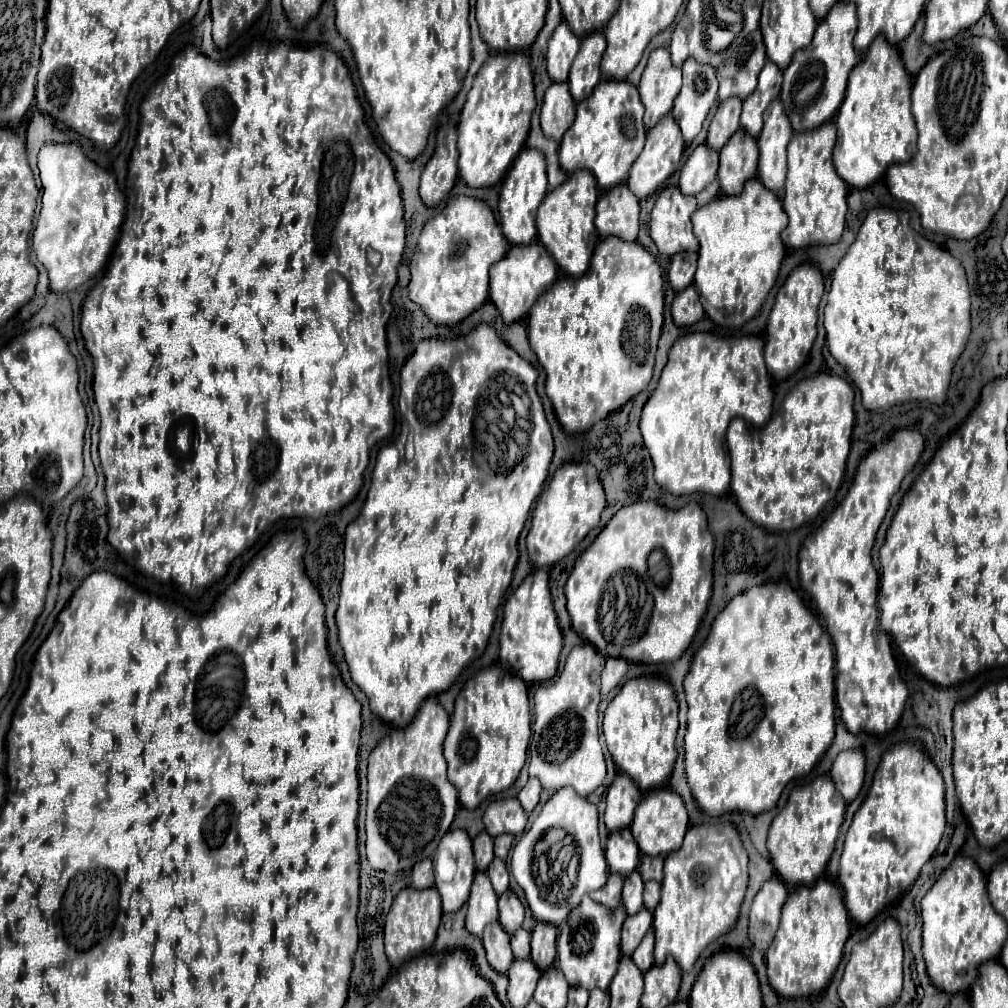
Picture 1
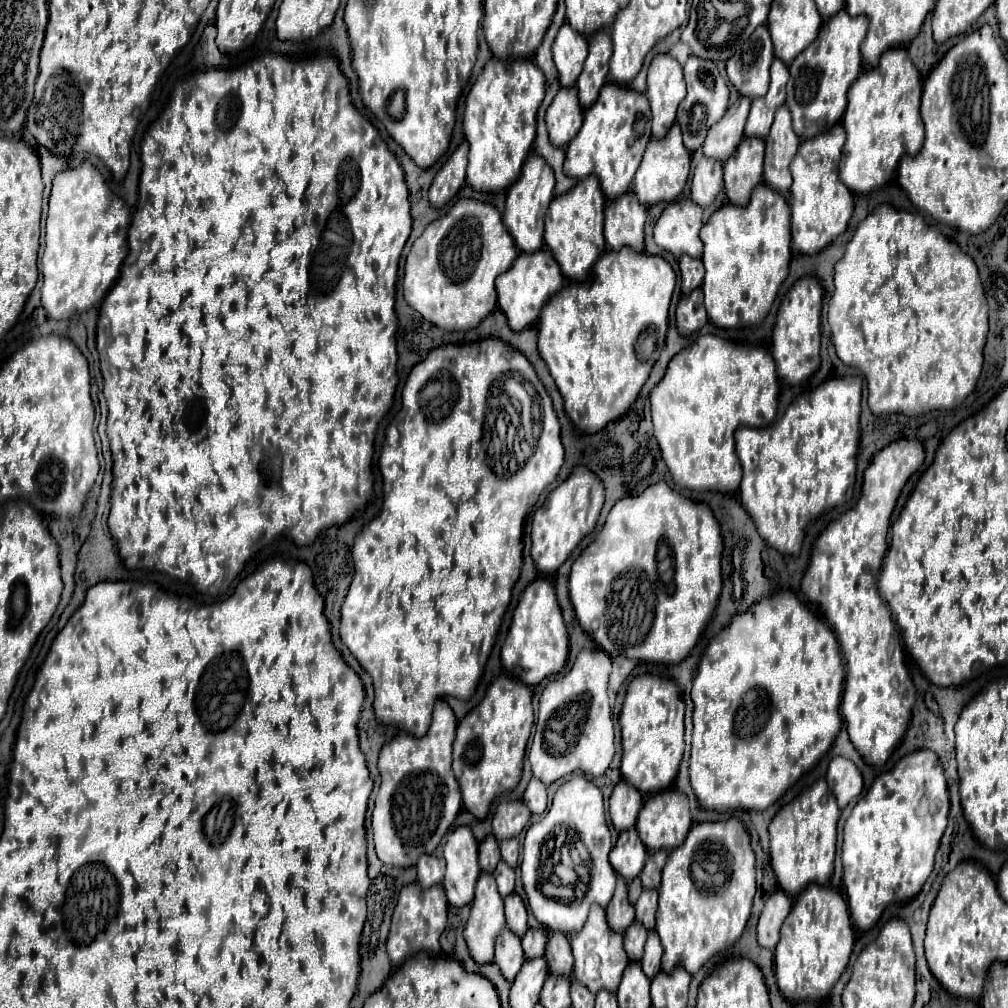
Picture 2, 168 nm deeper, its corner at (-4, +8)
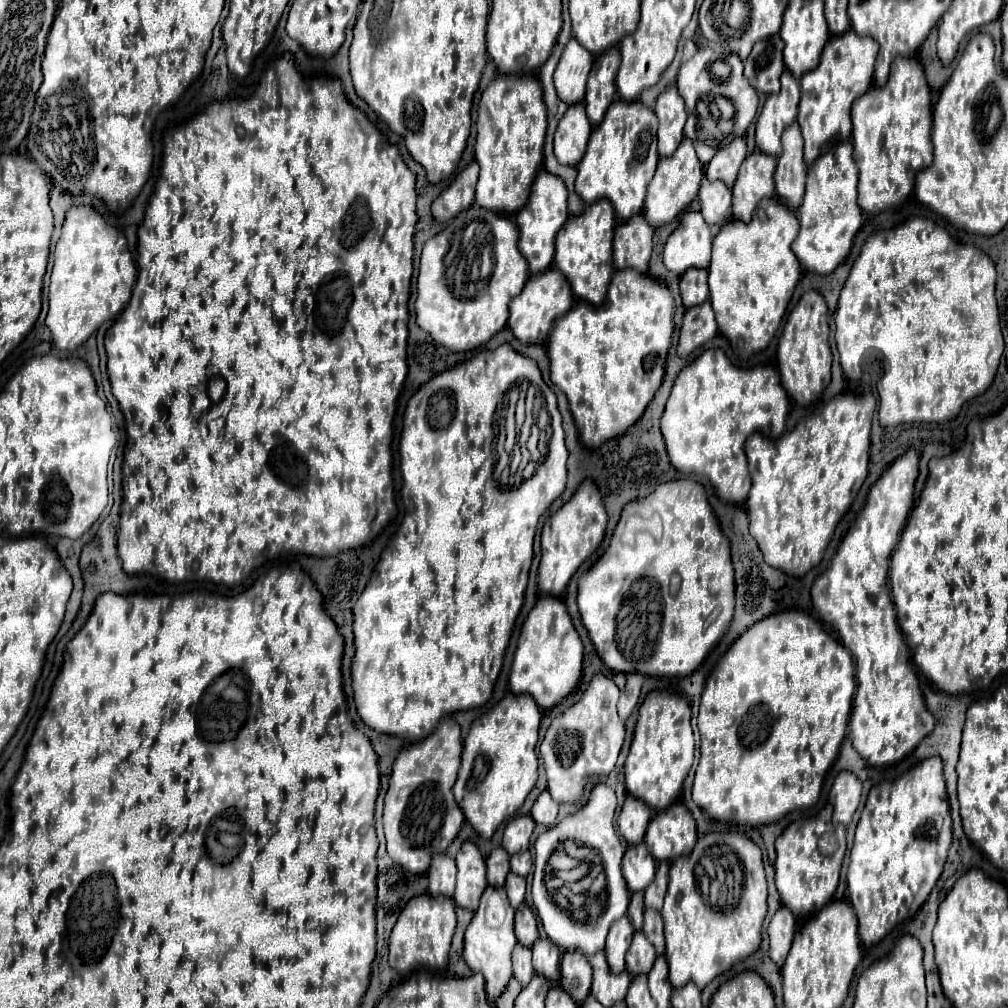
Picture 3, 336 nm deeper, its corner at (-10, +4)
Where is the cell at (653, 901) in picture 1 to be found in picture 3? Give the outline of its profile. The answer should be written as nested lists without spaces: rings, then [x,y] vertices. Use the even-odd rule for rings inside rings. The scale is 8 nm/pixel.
[[[646,909],[644,911],[644,925],[642,925],[644,935],[650,939],[650,943],[656,947],[656,953],[664,953],[664,921],[660,911],[656,909]]]

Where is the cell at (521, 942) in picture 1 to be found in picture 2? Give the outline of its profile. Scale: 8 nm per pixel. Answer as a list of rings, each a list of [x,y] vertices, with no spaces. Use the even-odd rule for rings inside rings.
[[[528,929],[526,935],[522,937],[522,949],[524,949],[526,959],[544,957],[546,941],[548,941],[548,931],[546,929]]]

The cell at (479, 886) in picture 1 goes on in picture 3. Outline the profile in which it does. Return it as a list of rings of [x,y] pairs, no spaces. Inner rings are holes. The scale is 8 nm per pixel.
[[[486,887],[480,907],[474,913],[472,923],[466,929],[464,937],[464,959],[468,967],[476,973],[482,973],[486,979],[486,993],[488,999],[494,1001],[506,987],[508,979],[512,977],[512,961],[510,953],[516,947],[516,937],[514,937],[514,909],[506,897],[504,889],[494,889]]]

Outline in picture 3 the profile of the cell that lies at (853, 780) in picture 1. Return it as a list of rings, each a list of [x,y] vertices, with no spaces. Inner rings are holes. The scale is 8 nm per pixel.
[[[840,771],[830,789],[830,803],[834,805],[834,821],[848,825],[860,803],[862,781],[852,771]]]

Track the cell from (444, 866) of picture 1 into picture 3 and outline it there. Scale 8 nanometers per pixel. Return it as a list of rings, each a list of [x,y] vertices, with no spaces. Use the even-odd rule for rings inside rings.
[[[472,841],[462,843],[456,855],[456,867],[458,867],[458,881],[454,901],[458,907],[476,911],[482,891],[486,887],[486,863],[482,853]]]

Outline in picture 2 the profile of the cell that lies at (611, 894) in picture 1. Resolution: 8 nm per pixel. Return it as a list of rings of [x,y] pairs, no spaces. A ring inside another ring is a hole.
[[[618,877],[616,881],[616,893],[606,909],[606,921],[608,927],[616,933],[624,933],[634,921],[634,907],[628,903],[628,889],[622,877]]]

